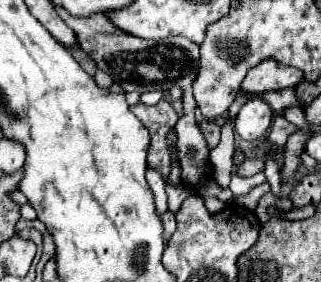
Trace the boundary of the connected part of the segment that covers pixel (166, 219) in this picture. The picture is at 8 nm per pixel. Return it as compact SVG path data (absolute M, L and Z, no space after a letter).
M170 211L165 212L161 216L161 220L164 228L162 237L163 237L164 243L167 244L168 240L171 238L172 234L176 230L177 221L176 221L175 214L173 214Z

